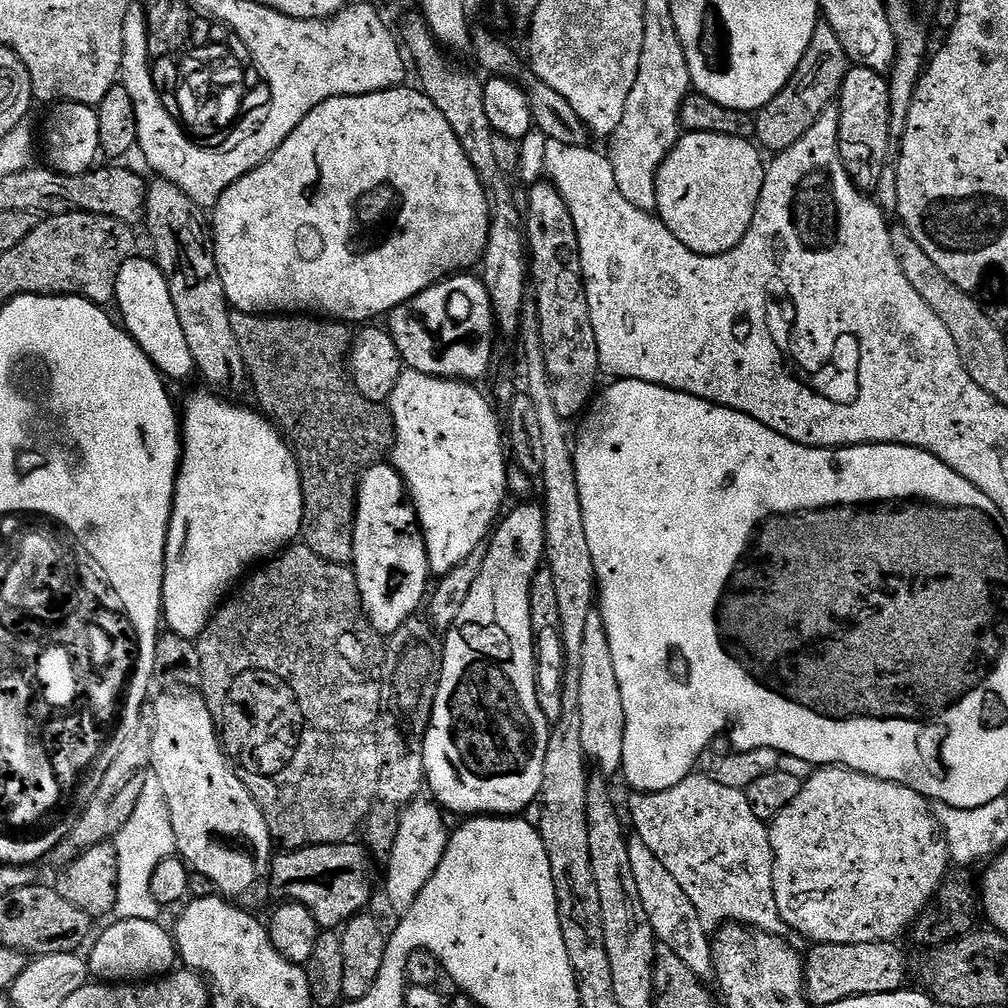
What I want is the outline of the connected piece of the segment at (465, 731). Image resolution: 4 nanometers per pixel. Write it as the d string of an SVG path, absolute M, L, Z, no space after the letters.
M532 502L517 503L520 505L495 525L486 544L482 571L466 597L466 606L462 606L454 626L448 628L442 640L442 678L438 682L434 714L424 735L424 774L427 791L433 792L435 803L449 813L461 812L464 818L481 814L508 818L523 813L523 808L537 803L542 786L550 721L542 714L542 706L538 706L530 586L546 560L544 510L539 503L528 503Z

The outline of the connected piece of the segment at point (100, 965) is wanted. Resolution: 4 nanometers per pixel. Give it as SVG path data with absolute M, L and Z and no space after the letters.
M117 919L100 937L95 937L91 945L92 953L87 953L89 973L100 982L148 982L153 978L168 975L178 964L176 942L171 931L163 928L163 923L155 920L122 920Z

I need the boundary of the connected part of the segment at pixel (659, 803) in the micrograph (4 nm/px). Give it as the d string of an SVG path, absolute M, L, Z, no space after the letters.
M693 774L685 778L678 786L665 792L632 794L628 800L628 808L632 811L632 824L636 827L634 829L635 835L640 836L642 842L646 842L646 846L650 846L650 850L654 850L658 862L662 862L662 866L666 866L666 870L670 870L674 882L678 882L678 886L682 886L682 890L686 890L686 898L690 898L690 902L694 902L694 910L698 910L705 925L713 926L712 924L716 924L715 926L720 926L725 922L731 922L751 926L757 932L768 932L771 936L780 936L785 931L786 925L782 914L778 914L778 902L774 898L774 890L772 889L772 843L768 837L769 825L765 821L759 820L754 814L754 810L750 810L750 802L741 789L722 786L706 774L700 774L700 776Z

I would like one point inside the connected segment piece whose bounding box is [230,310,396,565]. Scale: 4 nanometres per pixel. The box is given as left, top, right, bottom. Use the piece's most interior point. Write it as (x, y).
(299, 365)

